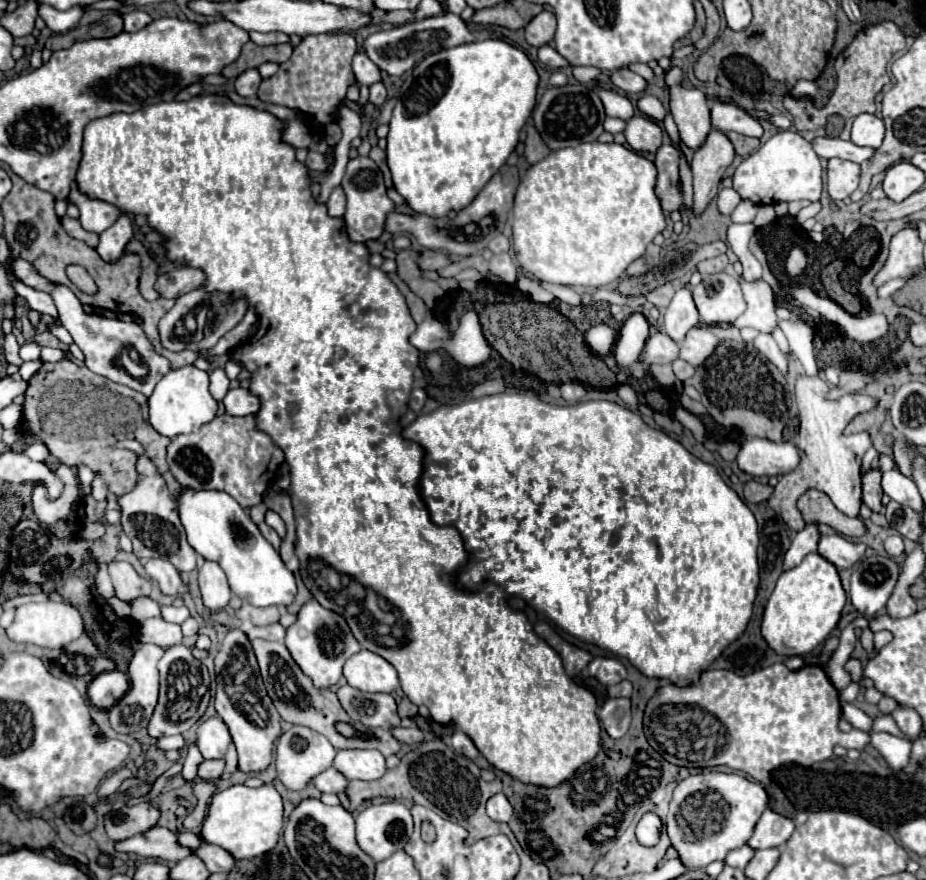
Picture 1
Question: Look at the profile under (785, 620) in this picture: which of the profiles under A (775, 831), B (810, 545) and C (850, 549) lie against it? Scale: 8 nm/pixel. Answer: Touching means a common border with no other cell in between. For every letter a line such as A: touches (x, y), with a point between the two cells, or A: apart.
A: apart
B: touches (800, 562)
C: touches (826, 560)

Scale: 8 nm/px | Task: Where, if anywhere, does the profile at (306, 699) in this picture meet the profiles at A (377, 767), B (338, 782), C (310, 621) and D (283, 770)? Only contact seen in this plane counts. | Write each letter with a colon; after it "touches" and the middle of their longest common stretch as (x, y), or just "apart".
A: touches (363, 748)
B: apart
C: touches (302, 670)
D: touches (316, 731)

